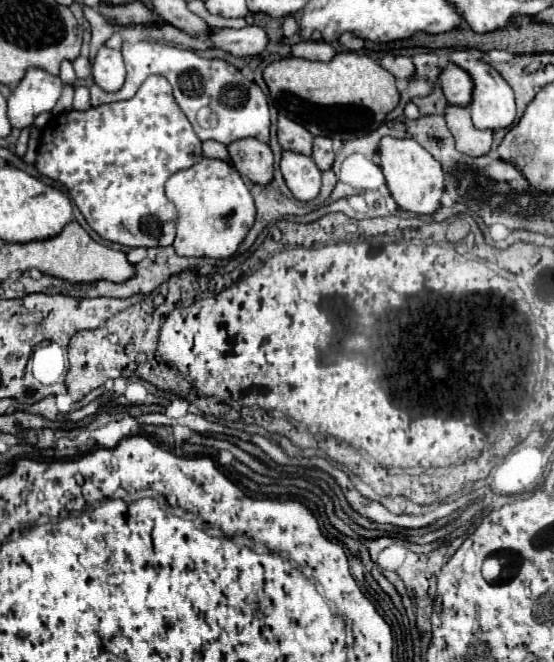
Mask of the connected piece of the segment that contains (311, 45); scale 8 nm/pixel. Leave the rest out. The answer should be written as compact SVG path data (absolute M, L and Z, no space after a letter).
M297 42L291 46L291 54L299 56L299 58L307 58L307 60L321 60L321 62L329 62L331 58L335 58L337 50L327 44L327 42Z

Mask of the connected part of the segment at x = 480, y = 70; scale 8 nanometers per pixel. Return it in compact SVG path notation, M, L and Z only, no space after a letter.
M453 50L449 54L449 62L457 64L459 68L467 70L471 74L471 80L475 82L475 94L471 100L471 118L477 128L487 128L487 130L497 130L497 128L509 128L515 122L515 98L511 86L501 78L501 74L487 64L481 58L475 58L469 50Z

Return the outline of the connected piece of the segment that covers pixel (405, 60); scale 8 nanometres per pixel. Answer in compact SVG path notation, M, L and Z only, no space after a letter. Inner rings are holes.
M387 54L379 60L379 64L389 70L395 78L405 78L409 80L413 76L413 62L409 56L393 56L393 54Z

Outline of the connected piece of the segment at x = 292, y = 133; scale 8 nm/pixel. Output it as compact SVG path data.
M279 116L277 122L277 138L283 150L293 150L293 152L301 152L301 154L311 154L311 144L313 144L313 136L299 126L297 122Z

